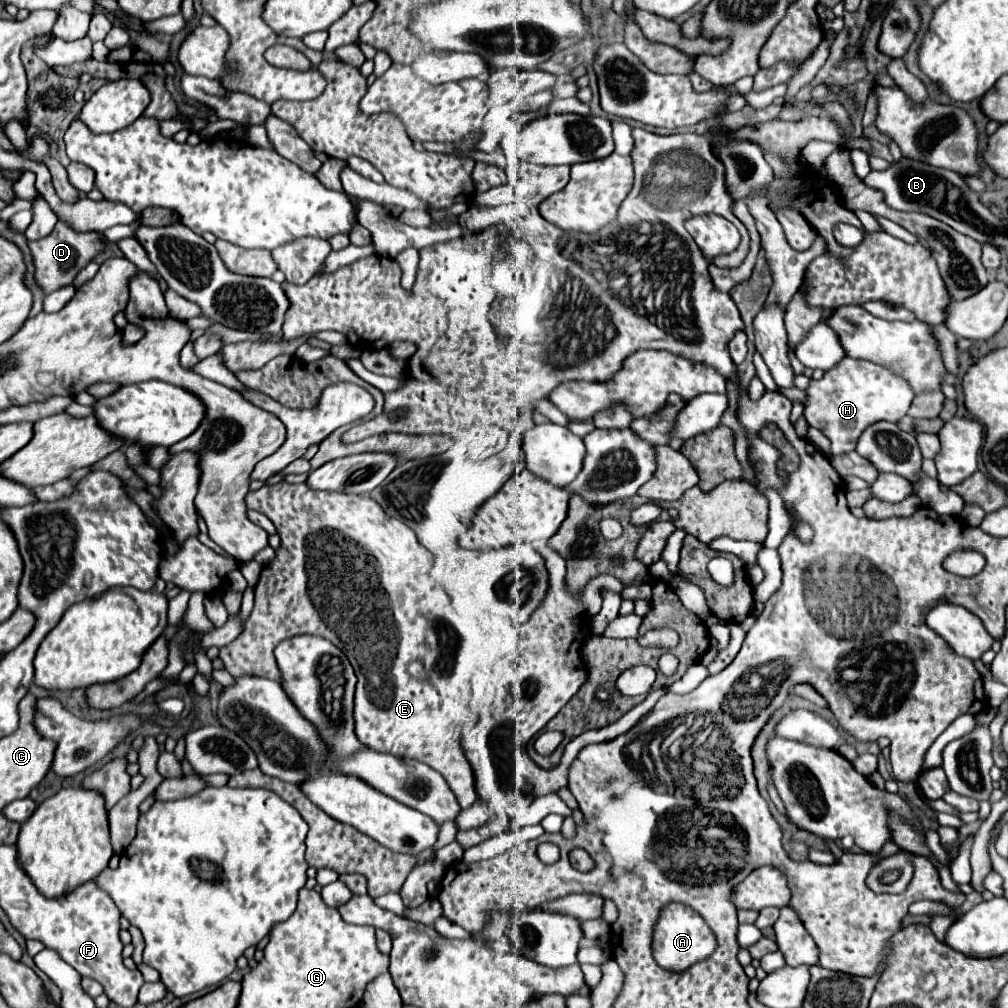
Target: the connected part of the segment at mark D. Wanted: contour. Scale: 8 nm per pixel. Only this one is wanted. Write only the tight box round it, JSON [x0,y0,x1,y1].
[29,221,107,291]

